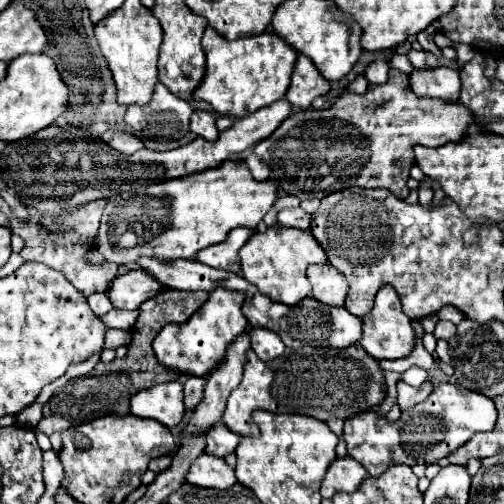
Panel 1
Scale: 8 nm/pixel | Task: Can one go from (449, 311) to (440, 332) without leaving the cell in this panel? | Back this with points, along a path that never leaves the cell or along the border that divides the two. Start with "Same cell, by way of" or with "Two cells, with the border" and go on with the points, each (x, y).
Two cells, with the border (440, 320), (447, 320), (457, 325)

